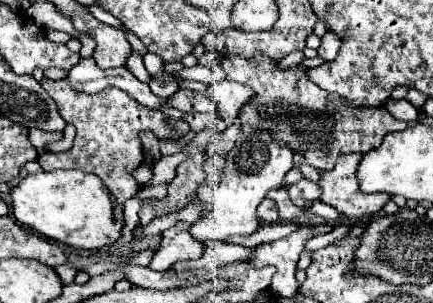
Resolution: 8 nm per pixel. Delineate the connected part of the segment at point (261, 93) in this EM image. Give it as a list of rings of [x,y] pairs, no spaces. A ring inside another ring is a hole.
[[[227,57],[221,61],[221,67],[225,69],[227,79],[255,89],[255,101],[247,105],[239,121],[275,133],[295,153],[303,153],[305,161],[319,171],[333,169],[339,155],[353,151],[367,153],[379,147],[387,133],[403,131],[407,127],[405,121],[395,119],[385,107],[351,109],[351,105],[343,105],[339,97],[307,81],[301,65],[279,69],[279,63],[267,61],[267,57],[253,57],[251,61],[245,57]]]

